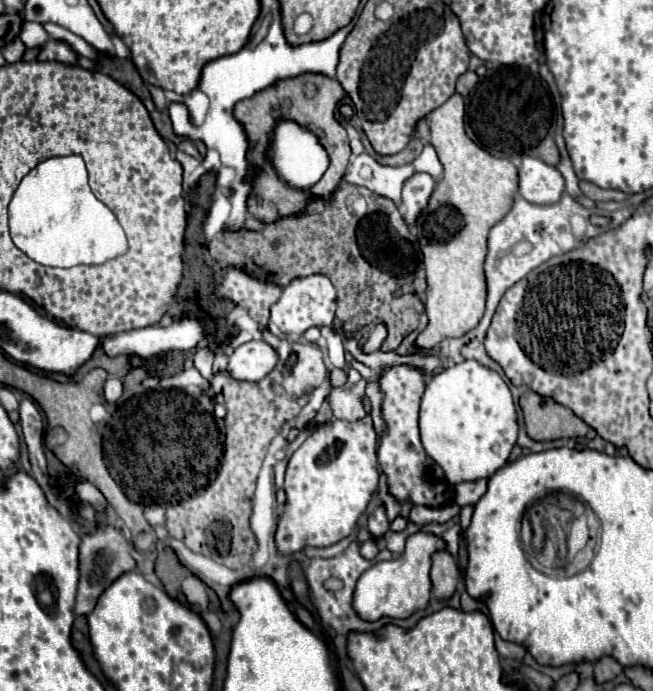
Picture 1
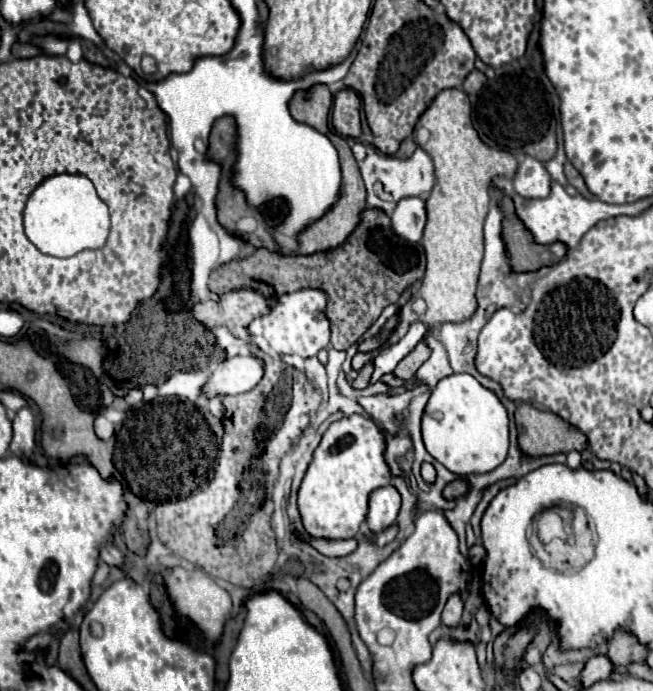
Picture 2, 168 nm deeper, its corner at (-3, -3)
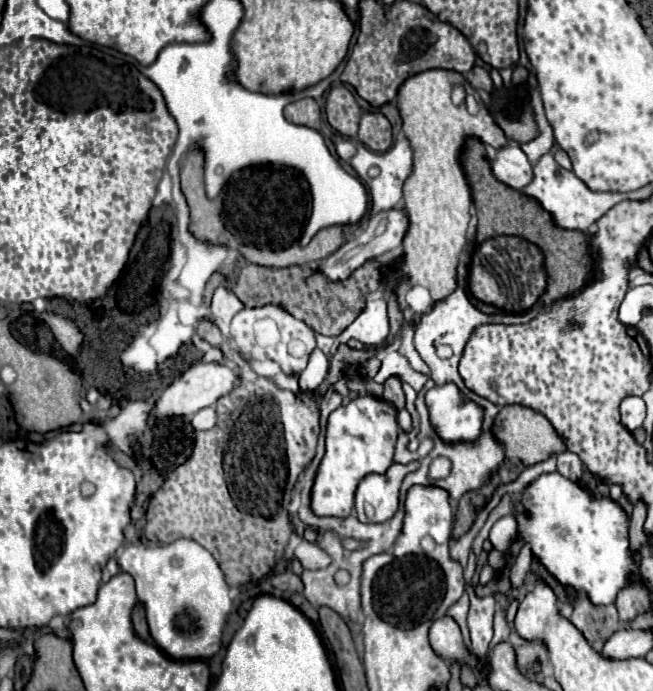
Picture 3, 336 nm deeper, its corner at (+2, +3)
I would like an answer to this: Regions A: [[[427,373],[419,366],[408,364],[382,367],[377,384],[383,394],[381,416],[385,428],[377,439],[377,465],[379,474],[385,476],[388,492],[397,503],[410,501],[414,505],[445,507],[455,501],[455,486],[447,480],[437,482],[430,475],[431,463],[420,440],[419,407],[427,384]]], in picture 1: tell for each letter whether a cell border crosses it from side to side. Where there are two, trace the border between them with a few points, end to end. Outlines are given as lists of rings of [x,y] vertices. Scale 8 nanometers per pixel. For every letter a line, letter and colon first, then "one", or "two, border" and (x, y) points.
A: one

